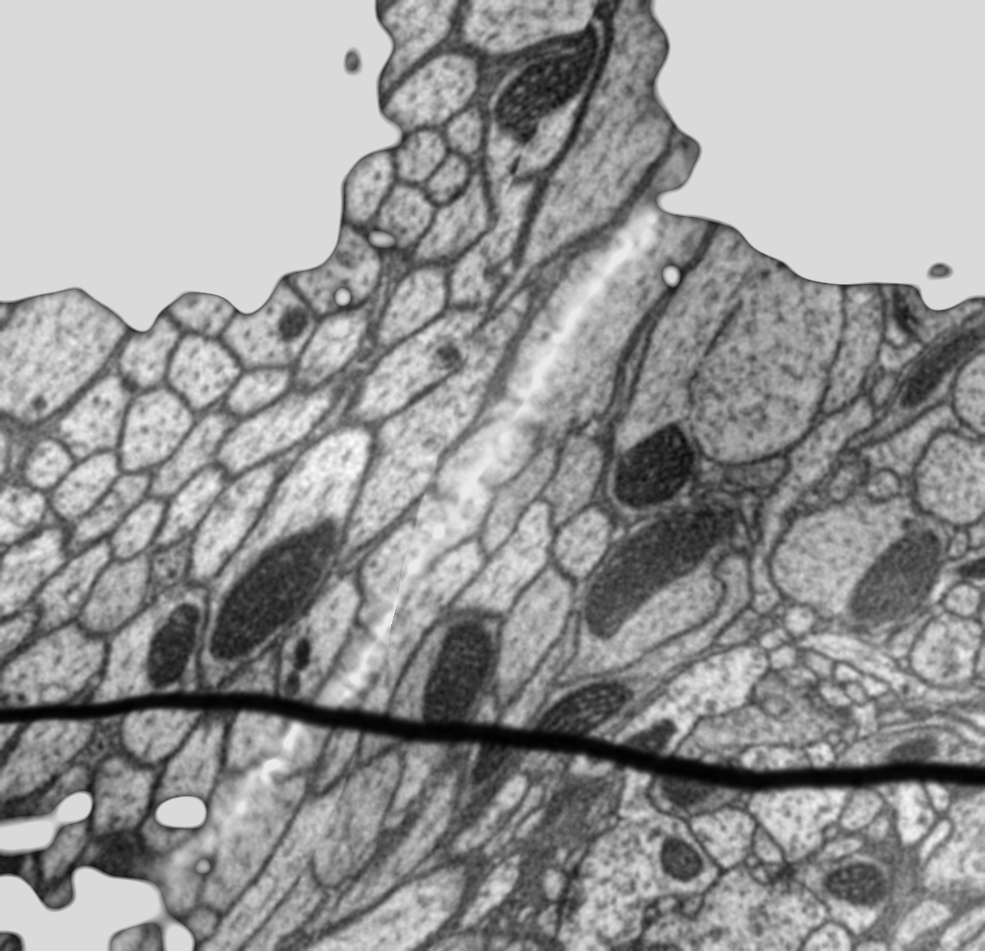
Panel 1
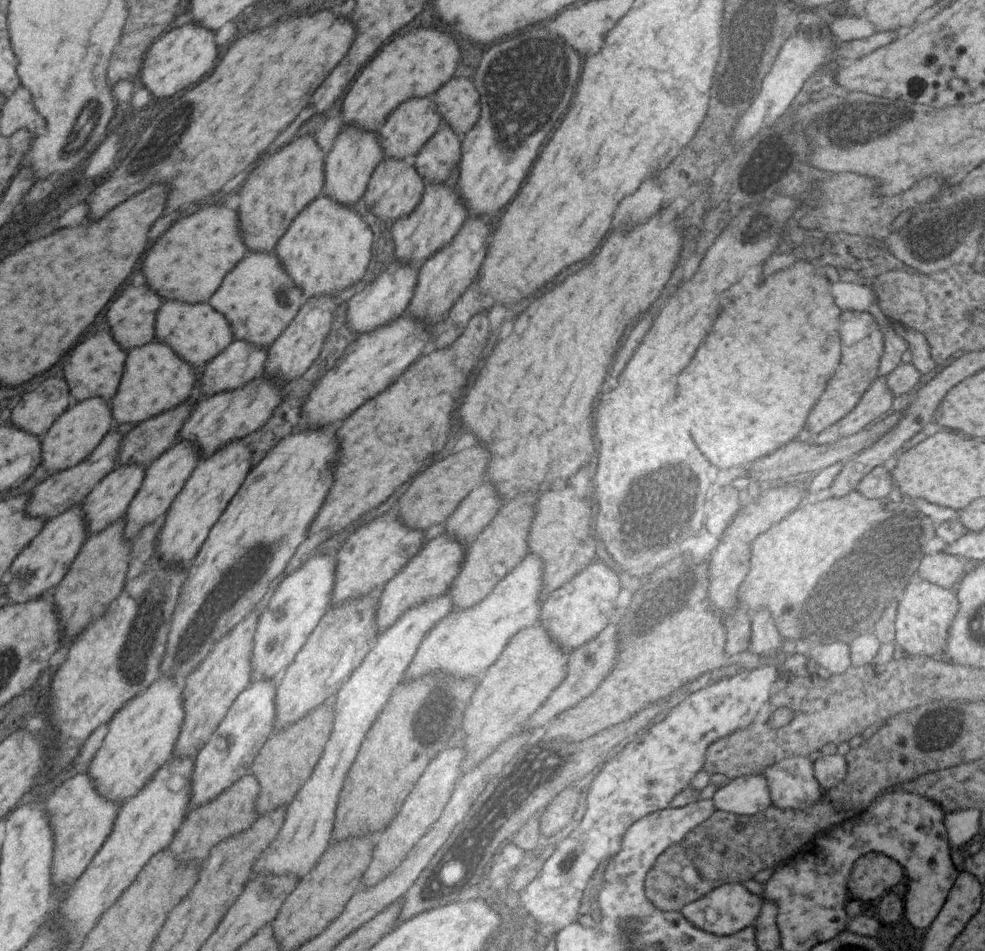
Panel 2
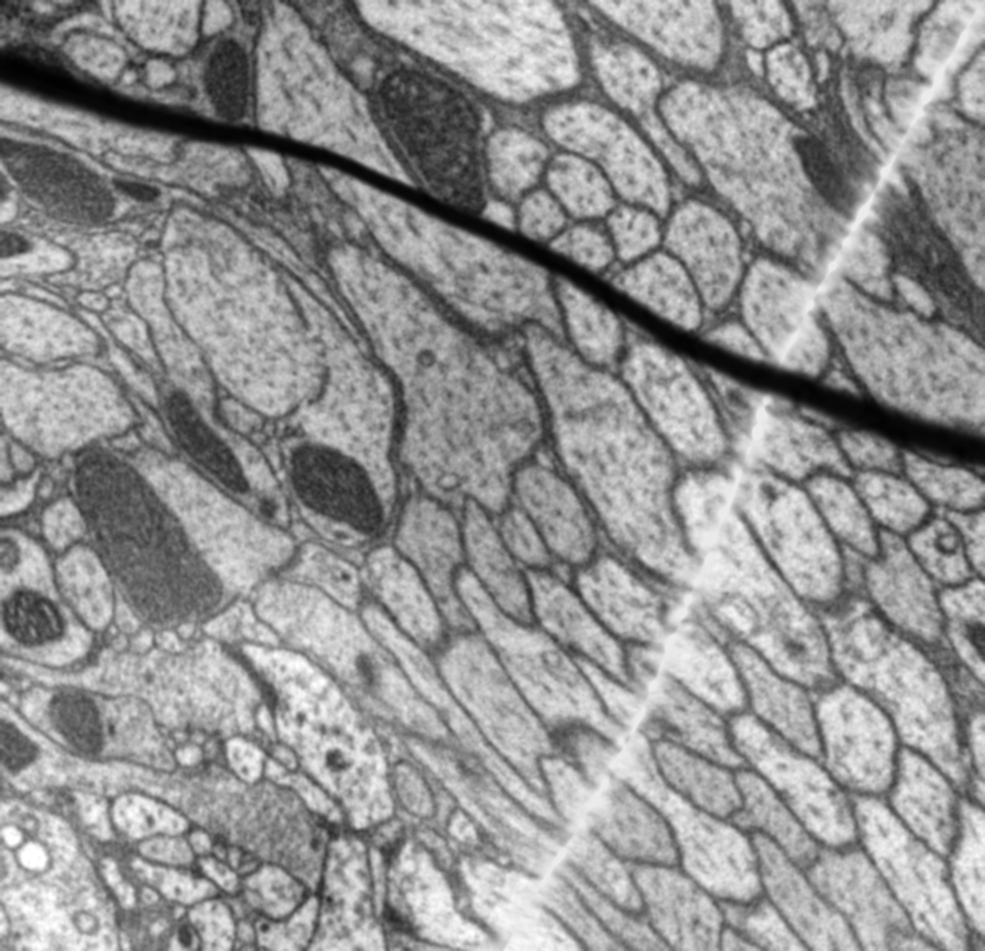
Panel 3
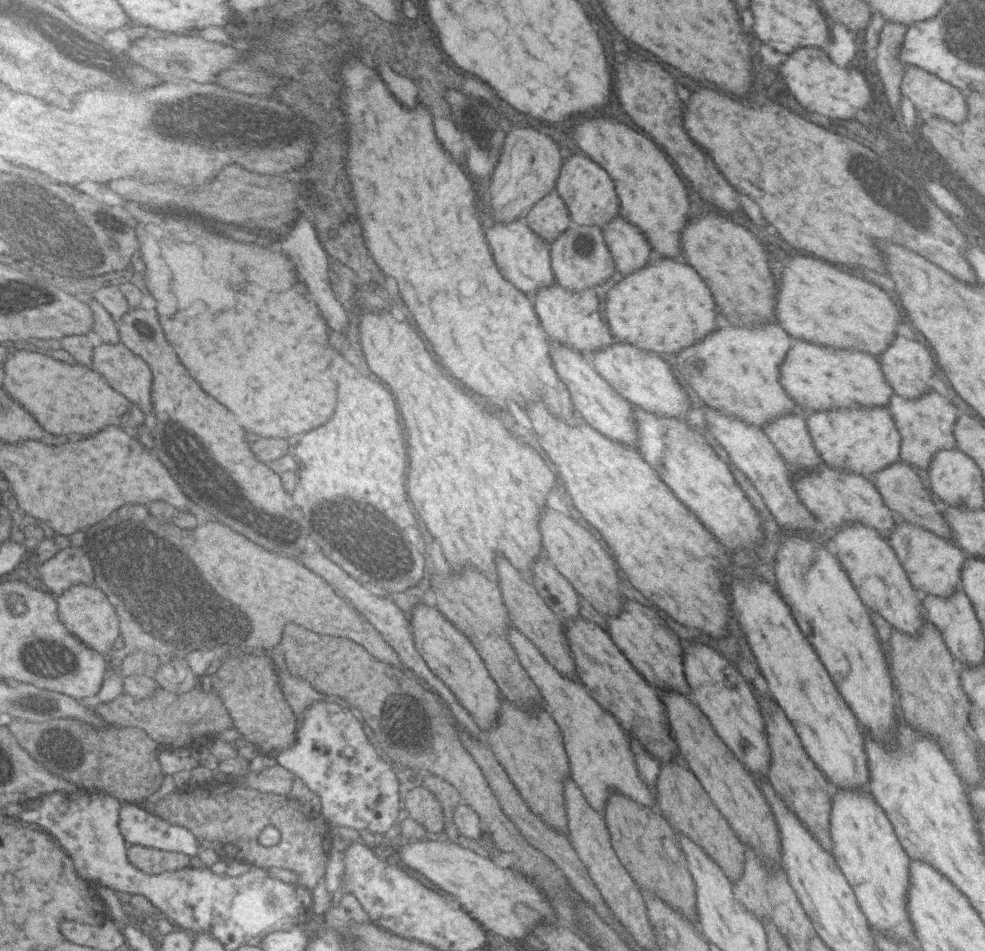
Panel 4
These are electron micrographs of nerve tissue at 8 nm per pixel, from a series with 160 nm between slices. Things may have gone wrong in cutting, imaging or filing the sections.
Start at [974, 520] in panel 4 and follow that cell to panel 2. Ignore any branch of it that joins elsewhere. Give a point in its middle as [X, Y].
[59, 492]

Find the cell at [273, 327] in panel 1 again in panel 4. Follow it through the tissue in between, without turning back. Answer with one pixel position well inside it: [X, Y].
[733, 367]

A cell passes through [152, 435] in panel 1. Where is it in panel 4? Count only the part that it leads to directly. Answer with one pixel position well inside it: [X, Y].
[860, 441]

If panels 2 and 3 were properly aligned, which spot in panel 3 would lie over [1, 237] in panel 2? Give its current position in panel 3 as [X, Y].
[948, 286]

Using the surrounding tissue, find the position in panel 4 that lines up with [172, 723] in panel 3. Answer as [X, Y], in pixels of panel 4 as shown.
[170, 741]

